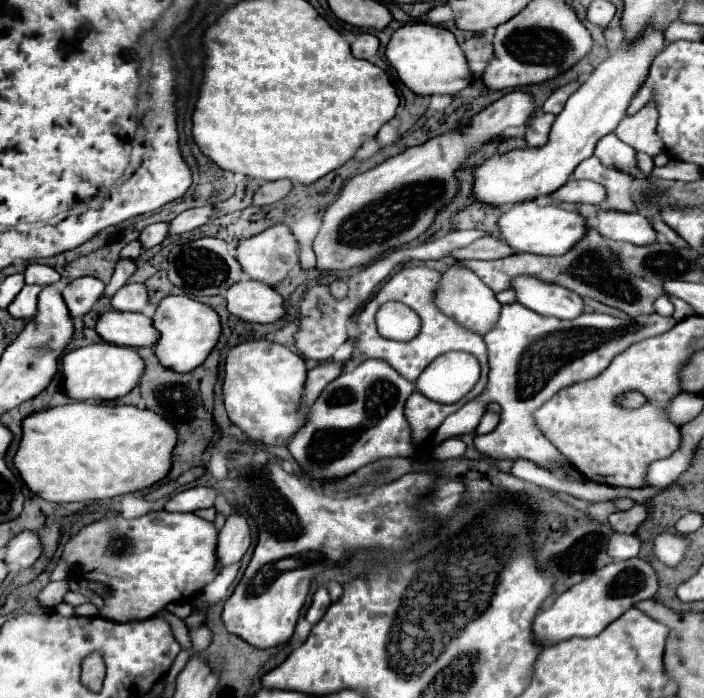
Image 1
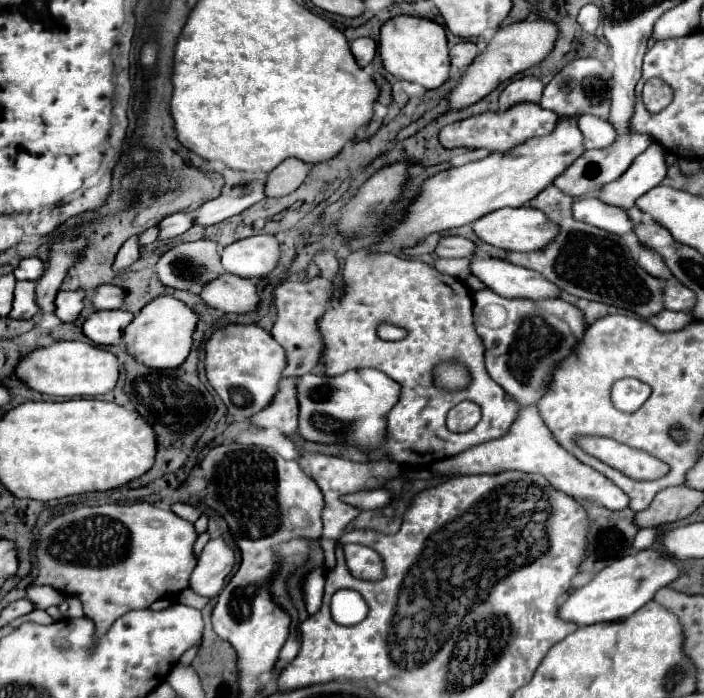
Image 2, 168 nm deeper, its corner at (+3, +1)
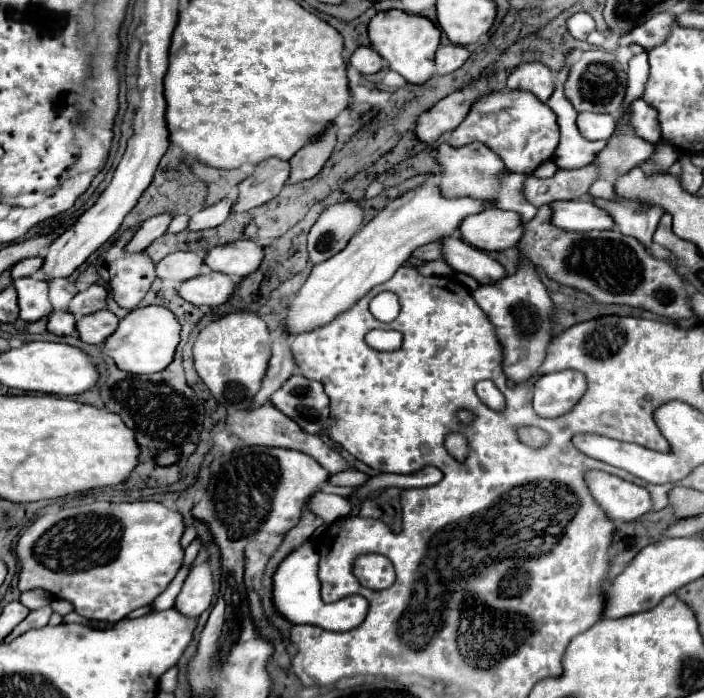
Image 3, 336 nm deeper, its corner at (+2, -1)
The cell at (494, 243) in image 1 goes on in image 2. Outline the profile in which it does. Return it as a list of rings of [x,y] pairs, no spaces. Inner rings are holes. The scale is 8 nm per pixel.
[[[448,235],[438,241],[438,247],[434,253],[438,253],[438,257],[468,257],[468,255],[476,253],[476,247],[472,241],[468,241],[464,237]]]

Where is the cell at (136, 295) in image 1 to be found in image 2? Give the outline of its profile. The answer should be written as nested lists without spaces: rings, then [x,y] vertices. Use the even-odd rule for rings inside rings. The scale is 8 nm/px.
[[[100,285],[88,301],[94,309],[120,309],[124,303],[124,291],[116,285]]]

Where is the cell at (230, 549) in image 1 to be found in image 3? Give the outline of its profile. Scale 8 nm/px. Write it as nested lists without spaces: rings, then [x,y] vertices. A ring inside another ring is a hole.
[[[203,561],[191,567],[183,583],[183,589],[175,601],[175,607],[189,617],[197,617],[211,605],[211,599],[213,599],[213,571],[209,561]]]

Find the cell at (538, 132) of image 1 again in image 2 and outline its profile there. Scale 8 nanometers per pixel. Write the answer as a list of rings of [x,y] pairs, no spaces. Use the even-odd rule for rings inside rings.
[[[516,103],[506,111],[486,111],[474,117],[468,117],[464,121],[456,121],[446,125],[440,131],[440,143],[448,149],[454,147],[472,147],[472,149],[488,149],[490,153],[508,153],[514,145],[520,145],[532,137],[544,137],[552,133],[552,127],[556,127],[558,115],[542,109],[536,103]]]

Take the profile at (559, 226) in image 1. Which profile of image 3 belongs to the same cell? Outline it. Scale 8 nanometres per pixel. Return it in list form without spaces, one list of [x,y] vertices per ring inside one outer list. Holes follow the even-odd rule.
[[[491,207],[467,217],[459,231],[469,245],[475,245],[481,251],[505,251],[521,241],[525,225],[519,213]]]

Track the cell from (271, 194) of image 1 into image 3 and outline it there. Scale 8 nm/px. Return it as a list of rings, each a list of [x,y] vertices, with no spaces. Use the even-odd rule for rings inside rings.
[[[331,125],[331,129],[327,129],[317,141],[305,145],[297,155],[291,157],[289,161],[291,175],[287,183],[293,185],[293,183],[301,183],[305,179],[315,177],[327,163],[333,151],[333,145],[335,145],[335,125]]]

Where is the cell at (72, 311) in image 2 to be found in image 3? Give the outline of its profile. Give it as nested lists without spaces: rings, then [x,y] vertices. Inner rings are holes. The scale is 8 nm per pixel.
[[[53,311],[49,315],[47,329],[55,335],[71,335],[75,331],[75,317],[67,311]]]

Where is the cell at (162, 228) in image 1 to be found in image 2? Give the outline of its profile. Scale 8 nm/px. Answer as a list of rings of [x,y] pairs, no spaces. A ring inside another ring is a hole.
[[[184,211],[174,213],[160,223],[160,239],[178,237],[178,235],[186,233],[194,223],[196,223],[196,219],[192,213],[184,213]]]

